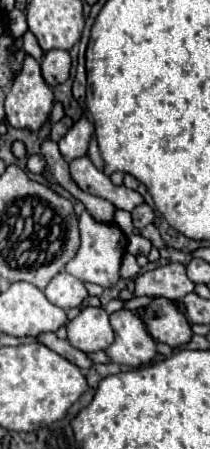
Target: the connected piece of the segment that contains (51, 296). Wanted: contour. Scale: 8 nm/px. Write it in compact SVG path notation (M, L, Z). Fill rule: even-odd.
M59 272L45 288L45 296L51 304L59 308L75 308L81 306L81 302L89 296L83 282L79 278L73 278L71 274Z

